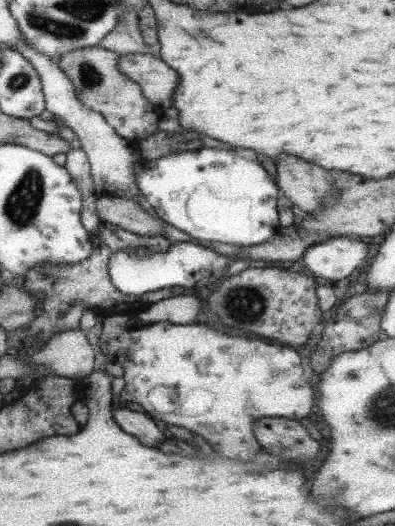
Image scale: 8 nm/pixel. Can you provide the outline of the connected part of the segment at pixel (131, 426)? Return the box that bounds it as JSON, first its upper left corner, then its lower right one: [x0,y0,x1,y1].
[112,406,162,446]

